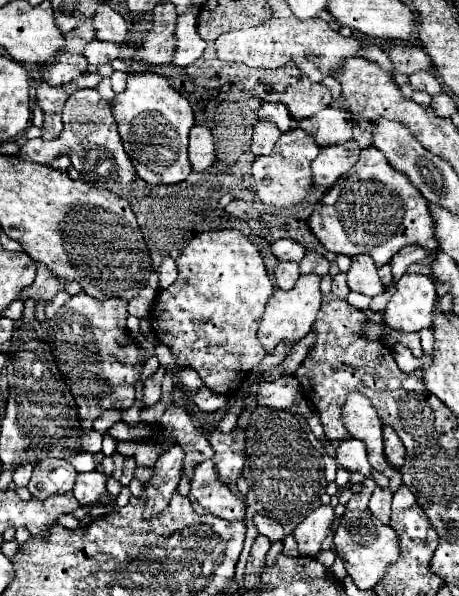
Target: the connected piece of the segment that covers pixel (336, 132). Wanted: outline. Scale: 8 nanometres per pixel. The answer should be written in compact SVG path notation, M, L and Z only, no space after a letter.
M324 108L312 118L300 122L308 134L314 136L318 146L330 146L352 140L352 116L338 108Z

